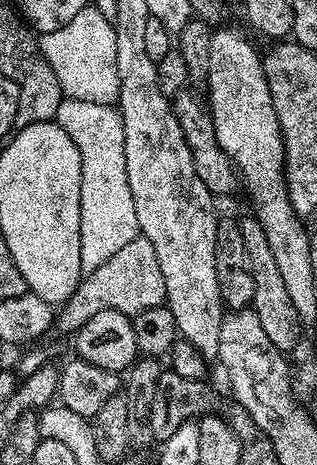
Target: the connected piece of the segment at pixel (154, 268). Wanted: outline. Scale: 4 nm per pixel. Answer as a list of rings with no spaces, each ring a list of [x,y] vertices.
[[[152,237],[141,239],[131,253],[116,259],[111,265],[97,267],[94,275],[78,291],[74,299],[68,300],[67,307],[73,315],[88,317],[100,311],[128,309],[136,313],[162,307],[167,303],[170,292],[167,280],[163,277],[164,267],[156,259],[157,241]]]

